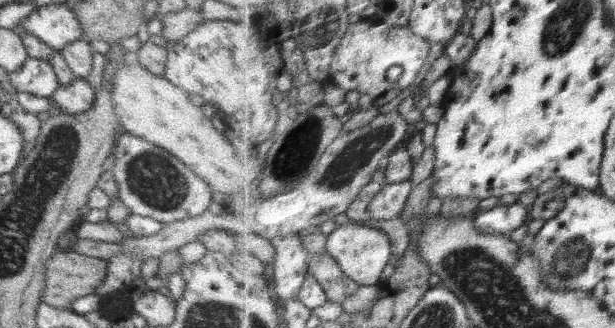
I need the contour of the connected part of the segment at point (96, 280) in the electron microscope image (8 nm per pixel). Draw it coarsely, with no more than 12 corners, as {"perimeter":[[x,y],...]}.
{"perimeter":[[57,249],[45,269],[40,299],[69,310],[96,294],[103,259]]}

